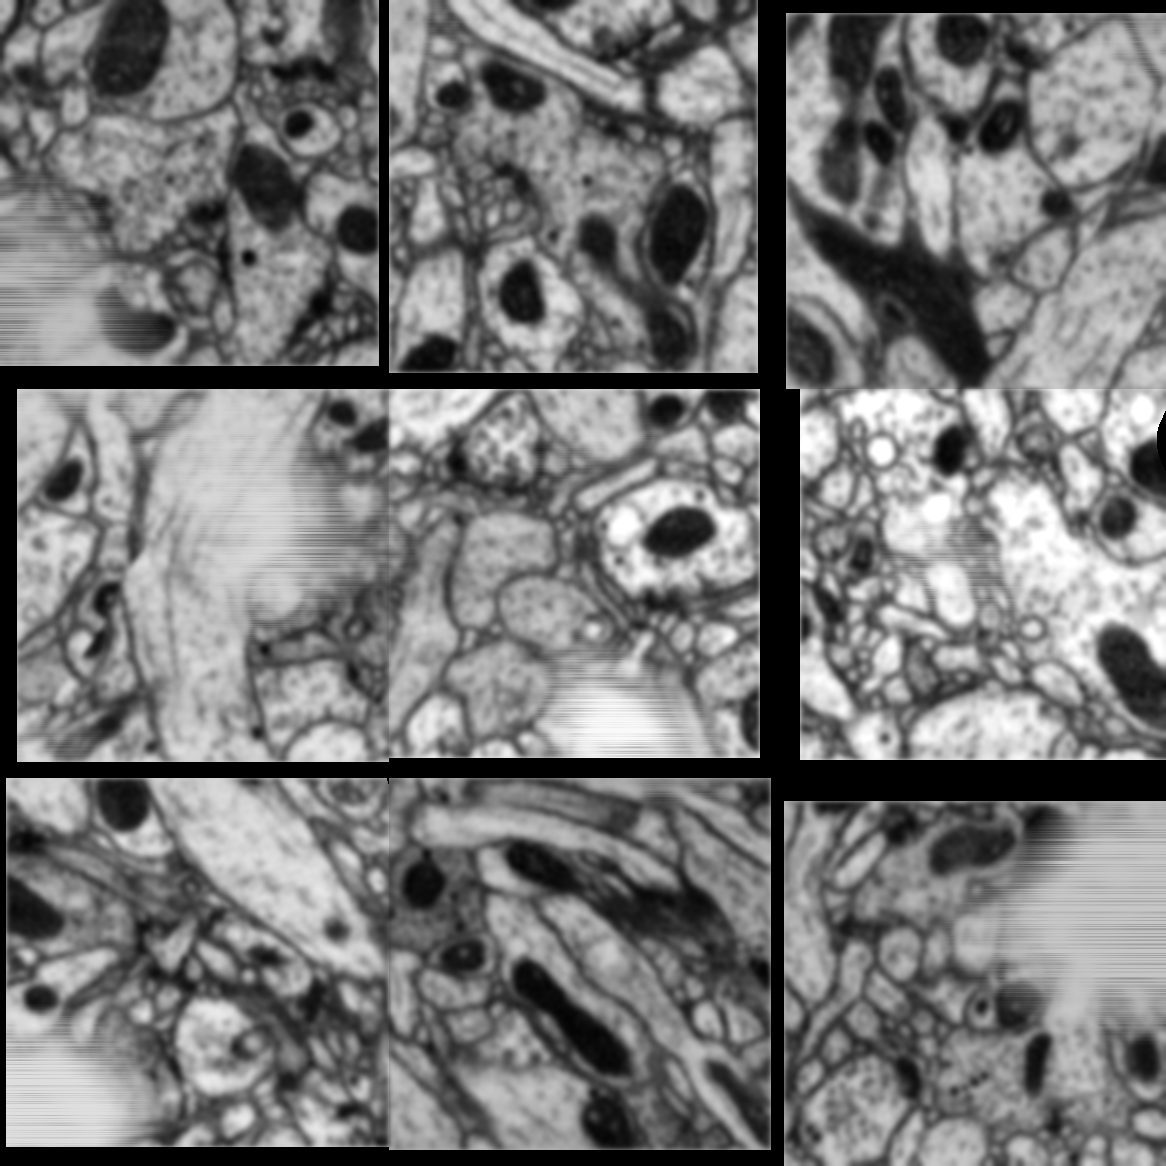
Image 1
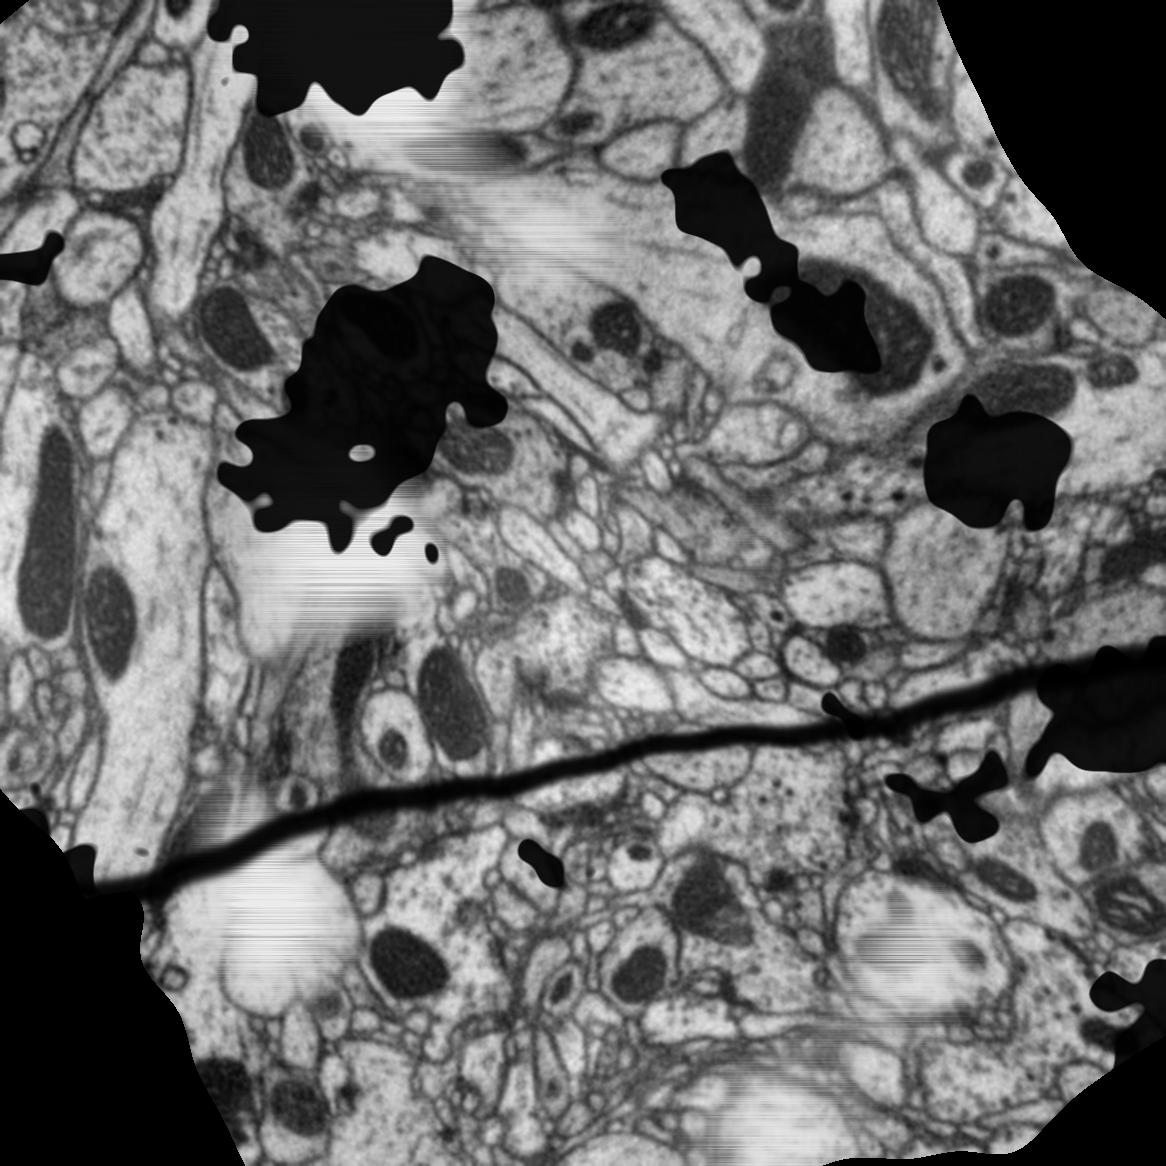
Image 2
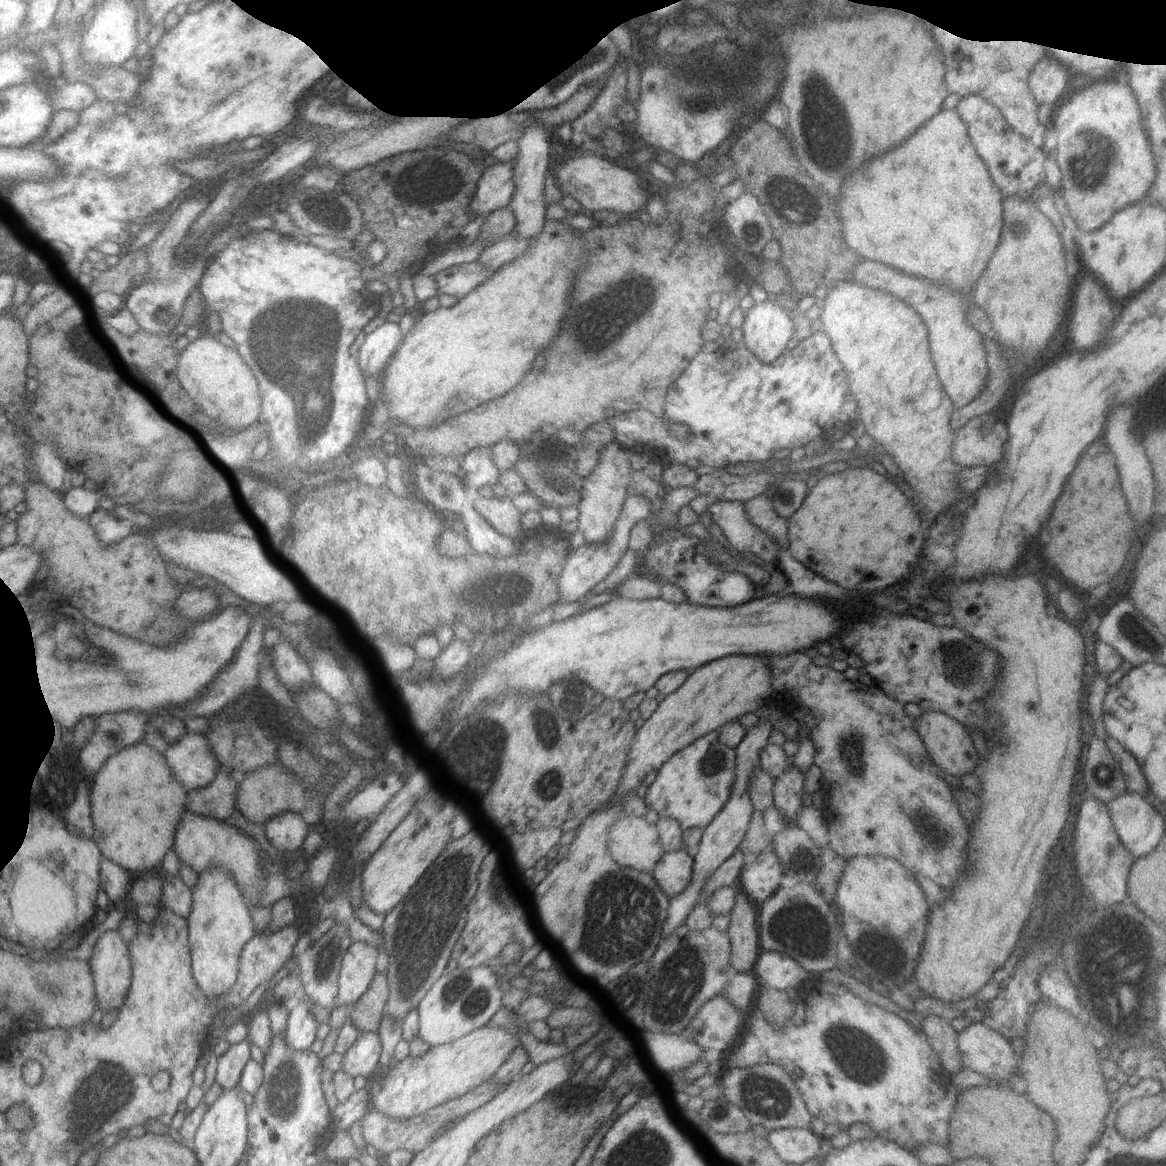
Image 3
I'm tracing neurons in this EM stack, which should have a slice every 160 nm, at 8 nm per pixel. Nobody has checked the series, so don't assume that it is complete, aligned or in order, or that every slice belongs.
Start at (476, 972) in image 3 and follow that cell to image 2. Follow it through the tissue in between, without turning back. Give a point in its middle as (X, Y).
(635, 865)

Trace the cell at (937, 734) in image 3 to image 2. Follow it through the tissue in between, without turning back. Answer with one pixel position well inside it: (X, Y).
(759, 435)

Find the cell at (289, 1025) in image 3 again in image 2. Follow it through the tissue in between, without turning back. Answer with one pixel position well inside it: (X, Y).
(518, 1102)

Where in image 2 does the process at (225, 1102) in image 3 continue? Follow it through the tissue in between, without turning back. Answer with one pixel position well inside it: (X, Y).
(483, 1062)

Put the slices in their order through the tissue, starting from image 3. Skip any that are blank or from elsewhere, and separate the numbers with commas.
3, 1, 2

